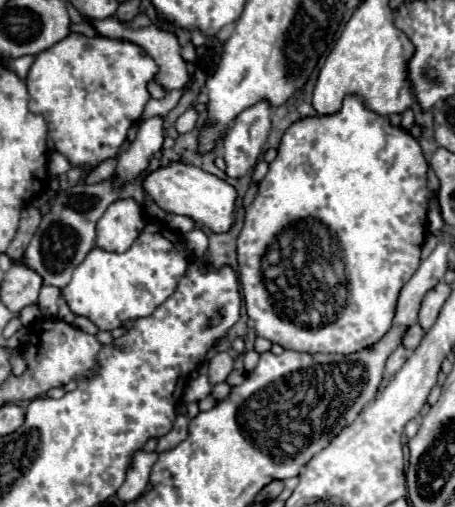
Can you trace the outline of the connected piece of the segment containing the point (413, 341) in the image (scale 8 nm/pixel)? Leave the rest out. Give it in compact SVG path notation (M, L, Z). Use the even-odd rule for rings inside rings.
M418 324L410 326L410 328L406 330L406 336L404 336L404 346L406 346L406 350L412 352L412 350L420 344L422 336L424 336L424 330L422 330Z

